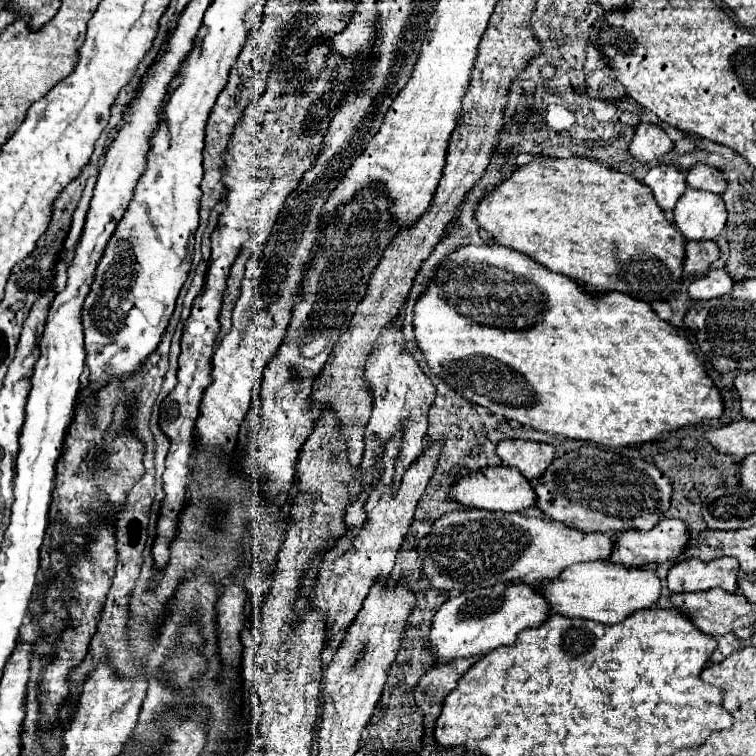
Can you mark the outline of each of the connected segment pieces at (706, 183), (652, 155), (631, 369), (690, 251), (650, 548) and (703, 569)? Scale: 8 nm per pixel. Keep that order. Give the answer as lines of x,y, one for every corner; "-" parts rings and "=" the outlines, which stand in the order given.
695,164
687,172
687,184
691,188
709,190
709,192
715,192
715,194
723,194
725,188
727,188
727,180
719,174
717,168
713,168
709,164
=
641,122
637,126
629,152
633,154
635,160
655,162
655,160
661,160
663,154
671,152
673,146
675,146
673,140
665,134
665,130
661,126
651,124
651,122
=
493,244
493,246
463,246
457,252
453,252
445,264
439,268
437,276
431,280
427,292
417,300
415,304
415,318
413,318
413,330
417,344
433,370
435,376
443,378
455,392
459,392
465,400
475,402
479,406
489,408
491,412
503,416
505,420
517,420
523,426
531,426
541,432
557,434
571,440
581,442
593,442
601,446
611,448
641,448
643,444
657,442
663,432
679,430
689,424
699,424
709,418
721,418
725,410
725,400
707,374
707,368
693,352
693,346
689,344
687,336
681,328
661,320
653,308
643,302
635,300
621,292
609,292
605,296
589,296
585,294
573,280
567,280
567,276
551,272
543,264
537,264
529,256
509,250
505,246
=
713,240
705,242
687,242
685,274
701,274
719,258
719,246
=
663,520
649,532
617,532
613,554
607,562
625,566
645,566
675,560
687,546
691,534
683,520
=
699,558
675,562
667,574
667,586
673,594
677,592
705,592
711,588
725,588
727,592
737,590
739,562
735,558
715,558
703,562

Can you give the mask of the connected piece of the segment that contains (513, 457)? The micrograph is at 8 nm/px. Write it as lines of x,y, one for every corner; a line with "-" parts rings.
505,440
497,446
499,458
517,470
529,480
543,476
545,468
555,460
555,448
549,444
529,442
529,440

